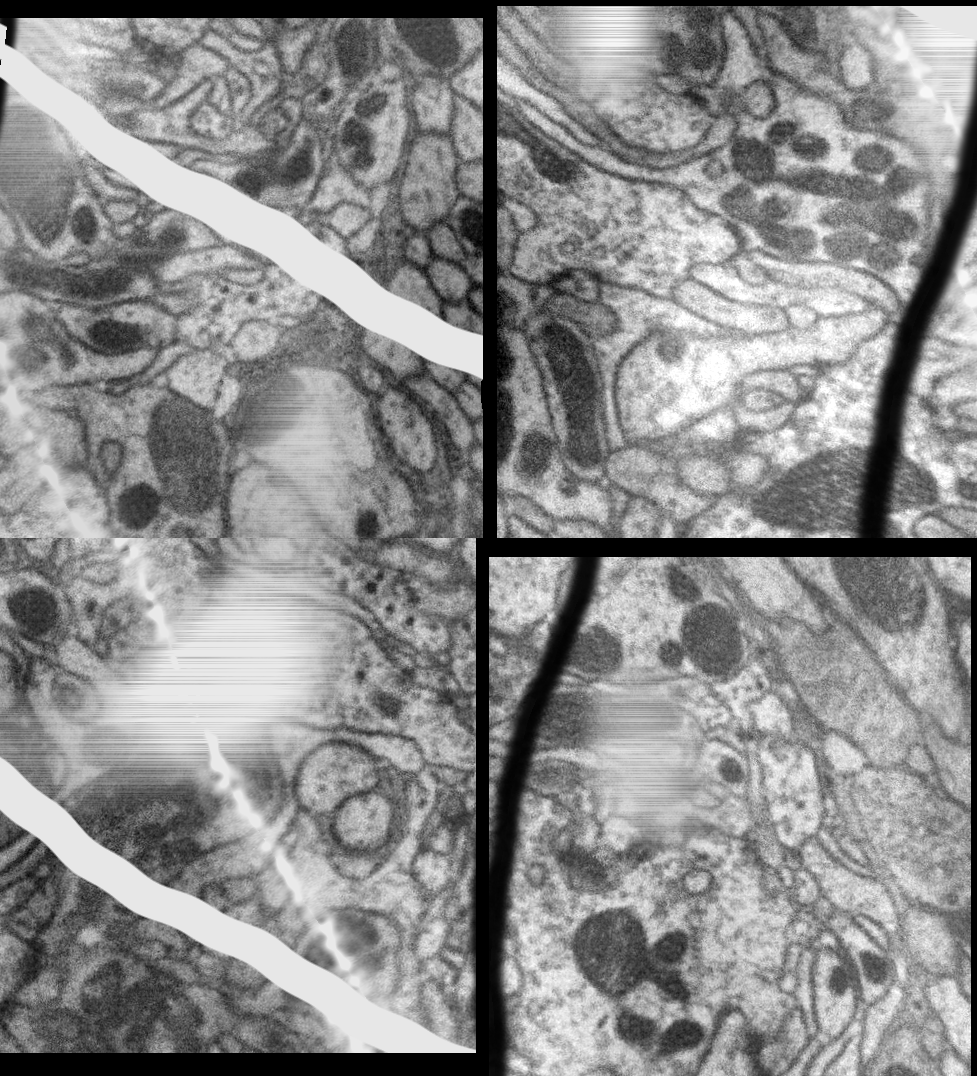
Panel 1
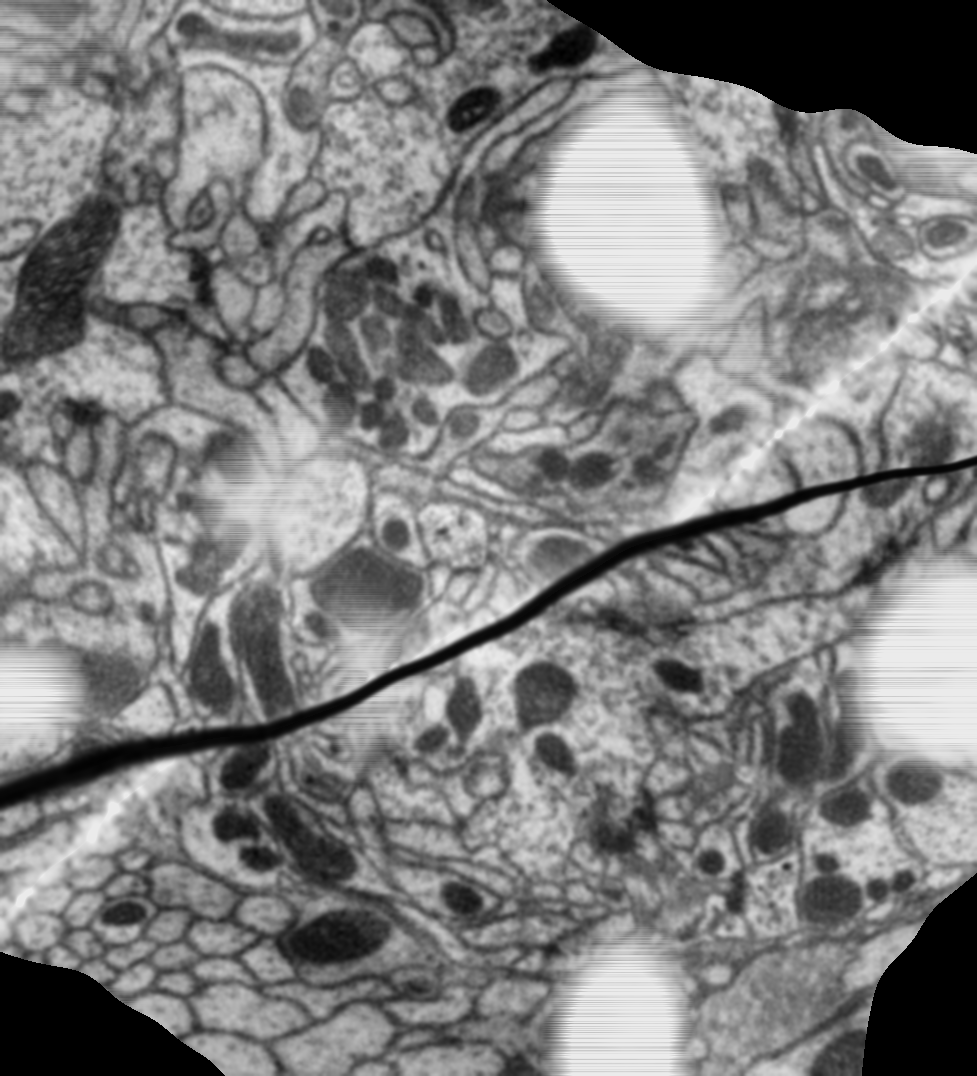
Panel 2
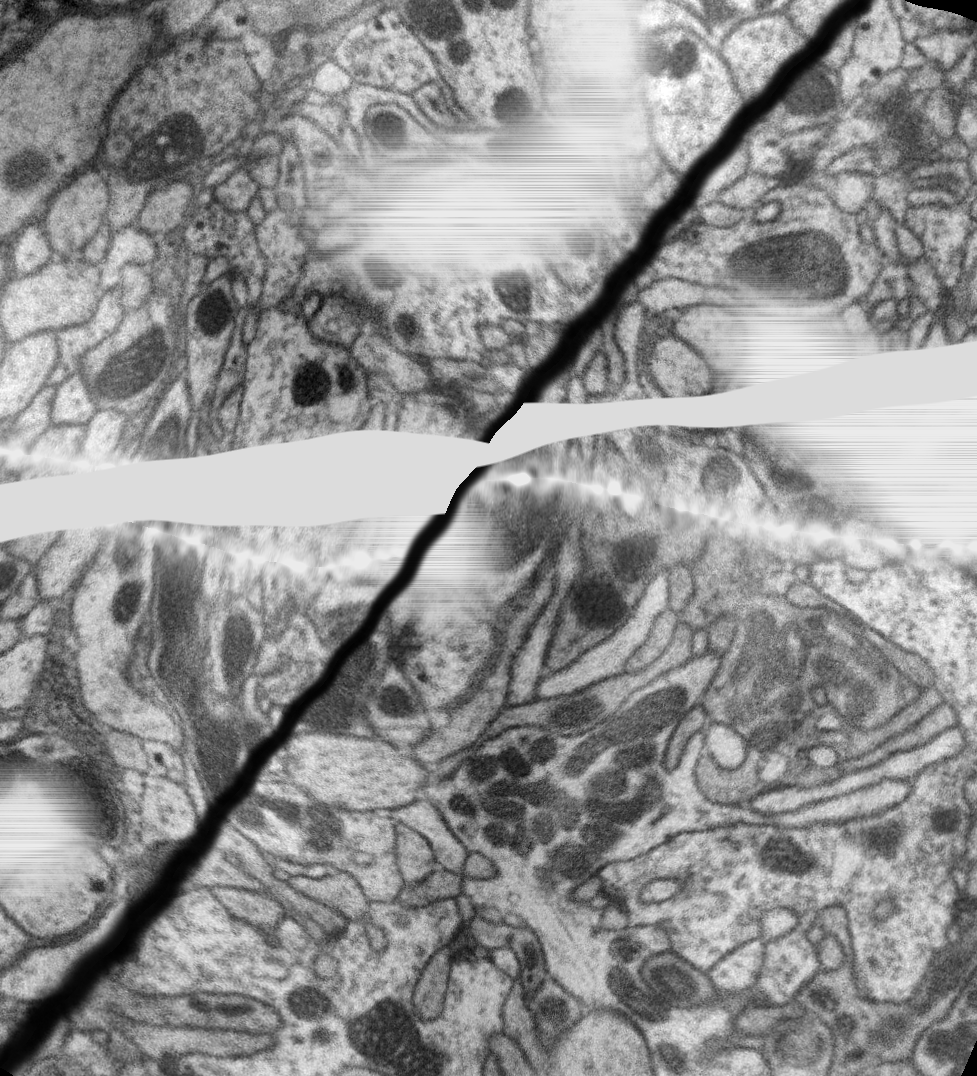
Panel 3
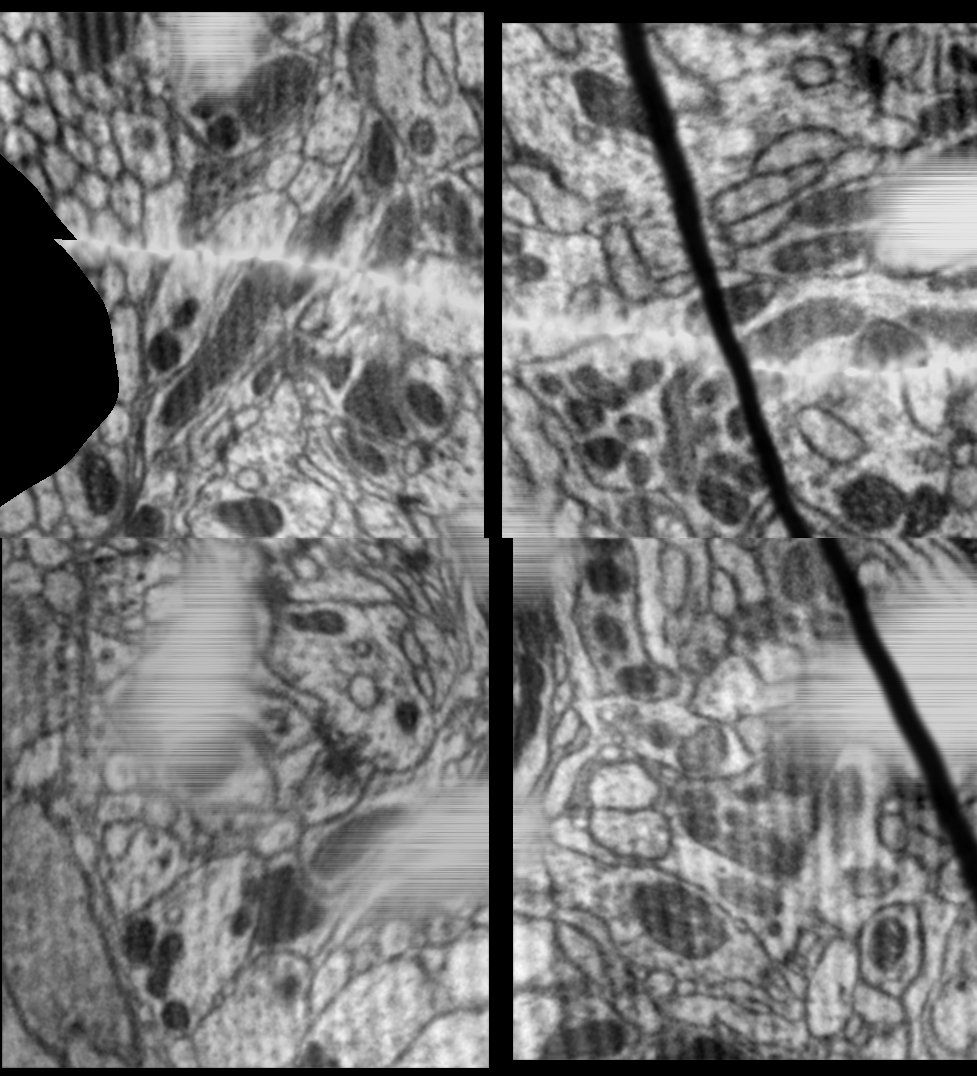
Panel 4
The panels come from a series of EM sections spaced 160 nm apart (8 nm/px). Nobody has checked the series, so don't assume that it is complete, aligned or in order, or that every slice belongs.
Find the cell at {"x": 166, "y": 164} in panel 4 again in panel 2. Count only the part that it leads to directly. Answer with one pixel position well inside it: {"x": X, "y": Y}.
{"x": 36, "y": 850}

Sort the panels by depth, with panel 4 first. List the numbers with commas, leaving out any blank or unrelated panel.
4, 3, 2, 1

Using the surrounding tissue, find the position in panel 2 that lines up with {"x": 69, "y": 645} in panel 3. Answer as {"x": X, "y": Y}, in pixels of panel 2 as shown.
{"x": 160, "y": 819}

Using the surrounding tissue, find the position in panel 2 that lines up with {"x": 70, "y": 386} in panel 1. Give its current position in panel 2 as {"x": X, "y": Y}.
{"x": 164, "y": 578}

